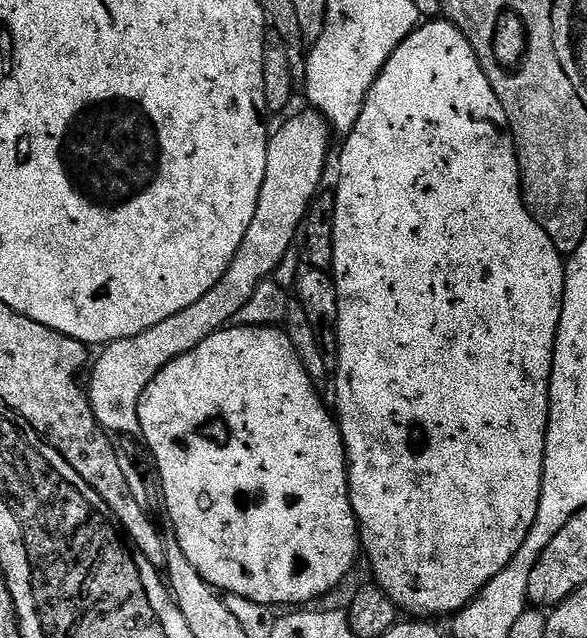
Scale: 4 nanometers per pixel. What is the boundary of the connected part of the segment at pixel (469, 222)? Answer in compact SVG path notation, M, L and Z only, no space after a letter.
M432 18L432 19L429 19L429 20L428 20L428 21L427 21L427 22L424 22L424 23L421 23L421 24L420 24L420 25L419 25L419 26L417 26L417 28L415 28L415 30L414 30L414 31L413 31L413 32L411 32L411 34L410 34L410 35L409 35L409 36L408 36L408 37L406 37L406 38L405 38L405 40L404 40L404 41L403 41L403 42L402 42L402 43L401 43L401 44L399 44L399 45L398 45L398 47L396 47L396 49L395 49L395 50L394 50L394 54L393 54L393 55L392 55L392 57L390 57L390 59L388 59L388 60L387 60L387 61L386 61L386 63L384 63L384 68L383 68L383 69L382 69L382 71L380 71L380 72L379 72L379 73L378 73L378 75L377 75L377 76L376 76L376 81L374 81L374 83L373 83L373 84L372 84L372 89L370 89L370 91L369 91L369 92L368 92L368 97L366 97L366 99L364 99L364 105L363 105L363 106L362 106L362 114L361 114L361 115L360 115L360 117L359 117L359 118L358 118L358 122L357 122L357 123L356 123L356 125L355 125L355 126L354 126L354 130L353 130L353 131L352 131L352 133L351 133L351 134L350 134L350 135L349 135L349 136L346 136L346 137L343 137L343 140L342 140L342 144L344 144L344 149L342 149L342 150L341 150L341 152L340 152L340 181L338 181L338 182L337 182L337 184L336 184L336 188L335 188L335 187L334 187L334 195L335 195L335 198L336 198L336 209L335 209L335 210L334 210L334 222L333 222L333 223L332 223L332 267L331 267L331 269L330 269L330 275L331 275L331 277L332 277L332 279L333 279L333 280L335 280L335 282L336 282L336 301L337 301L337 302L338 302L338 314L337 314L337 315L336 315L336 354L335 354L335 357L334 357L334 363L336 363L336 408L335 408L335 404L334 404L334 416L335 416L335 419L336 419L336 420L337 420L337 421L338 421L338 423L339 423L339 426L340 426L340 436L341 436L341 437L342 437L342 439L343 439L343 440L344 440L344 450L345 450L345 453L346 453L346 461L347 461L347 463L348 463L348 493L349 493L349 494L350 494L350 502L351 502L351 503L352 503L352 509L353 509L353 510L354 510L354 514L355 514L355 515L356 515L356 522L357 522L357 524L359 524L359 525L360 525L360 543L361 543L361 545L362 545L362 552L363 552L363 555L365 555L365 554L366 554L366 555L368 555L368 560L369 560L369 562L370 562L370 563L372 563L372 572L373 572L373 574L374 574L374 575L376 575L376 577L374 577L374 580L375 580L375 583L376 583L376 584L377 584L377 585L378 585L378 586L379 586L379 587L380 587L380 589L382 589L382 590L383 590L383 591L384 591L384 595L385 595L385 596L388 596L388 597L390 597L390 599L392 599L392 600L393 600L393 601L394 601L394 603L395 603L395 604L396 604L396 607L397 607L397 609L399 609L399 611L400 611L400 612L401 612L401 613L404 613L404 612L409 612L409 614L410 614L410 615L412 615L412 616L409 616L409 617L412 617L412 618L436 618L436 617L432 617L432 616L444 616L444 615L446 615L446 616L445 616L445 617L447 617L447 616L448 616L448 615L449 615L449 614L455 614L455 613L457 613L457 612L459 612L459 611L460 611L460 609L462 609L462 608L465 608L465 606L467 606L467 605L468 605L468 603L470 603L470 602L471 602L471 601L472 601L472 599L474 599L474 598L475 598L475 596L476 596L476 595L477 595L477 594L479 594L479 593L480 593L480 591L481 591L481 590L482 590L482 589L484 589L484 587L485 587L485 586L486 586L486 582L490 582L490 578L494 578L494 574L502 574L502 570L503 570L503 569L504 569L504 567L505 567L505 566L506 566L506 562L510 562L510 558L514 558L514 554L518 554L518 546L520 546L520 545L521 545L521 544L522 544L522 542L523 542L523 541L524 541L524 538L525 538L525 536L526 536L526 534L527 534L527 533L528 533L528 530L529 530L529 528L530 528L530 526L534 526L534 518L535 518L535 517L536 517L536 515L537 515L537 514L538 514L538 502L539 502L539 501L540 501L540 495L541 495L541 494L542 494L542 478L543 478L543 477L544 477L544 455L545 455L545 454L546 454L546 434L547 434L547 433L548 433L548 387L549 387L549 386L550 386L550 374L551 374L551 373L552 373L552 351L553 351L553 350L554 350L554 346L555 346L555 345L556 345L556 331L557 331L557 330L558 330L558 322L559 322L559 321L560 321L560 315L561 315L561 314L562 314L562 302L563 302L563 301L564 301L564 270L565 270L565 267L566 267L566 260L565 260L565 257L564 257L564 256L563 256L563 255L562 255L562 253L560 253L560 252L559 252L559 250L557 250L557 249L556 249L556 247L555 247L555 246L554 246L554 242L550 242L550 238L549 238L549 237L548 237L548 235L546 235L546 233L545 233L545 232L543 232L543 231L542 231L542 230L541 230L541 229L540 229L540 228L538 228L538 227L536 227L536 224L535 224L535 223L534 223L534 222L533 222L533 221L532 221L532 215L531 215L531 214L530 214L530 213L529 213L529 212L528 212L528 211L527 211L527 210L526 210L526 206L525 206L525 205L524 205L524 199L523 199L523 198L522 198L522 197L521 197L521 196L520 196L520 167L519 167L519 166L518 166L518 158L517 158L517 157L516 157L516 147L514 147L514 145L512 145L512 134L511 134L511 132L509 132L509 131L507 131L507 130L506 130L506 129L507 129L507 127L508 127L508 123L507 123L507 122L506 122L506 118L505 118L505 117L504 117L504 111L503 111L503 110L502 110L502 106L501 106L501 105L500 105L500 103L499 103L499 102L498 102L498 98L497 98L497 97L496 97L496 95L495 95L495 94L494 94L494 90L493 90L493 89L492 89L492 87L491 87L491 86L490 86L490 82L489 82L489 81L488 81L488 79L487 79L487 78L486 78L486 74L485 74L485 73L484 73L484 72L483 72L483 70L481 70L481 68L480 68L480 63L479 63L479 62L478 62L478 58L477 58L477 57L476 57L476 55L475 55L475 54L474 54L474 50L473 50L473 49L472 49L472 47L471 47L471 46L470 46L470 42L469 42L469 41L468 41L468 40L467 40L467 38L465 38L465 36L463 36L463 35L462 35L462 34L461 34L461 33L460 33L460 32L459 32L459 30L458 30L458 29L457 29L457 28L455 28L455 27L454 27L454 26L453 26L453 25L452 25L452 23L450 23L450 21L449 21L449 20L446 20L446 19L443 19L443 18Z

